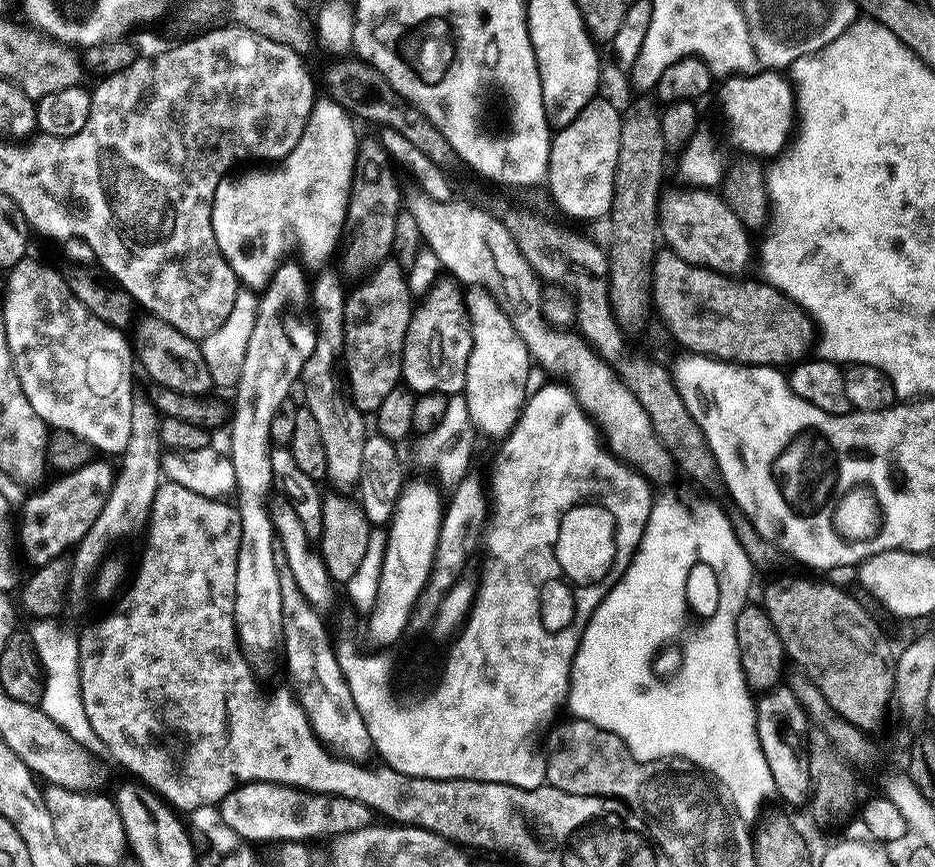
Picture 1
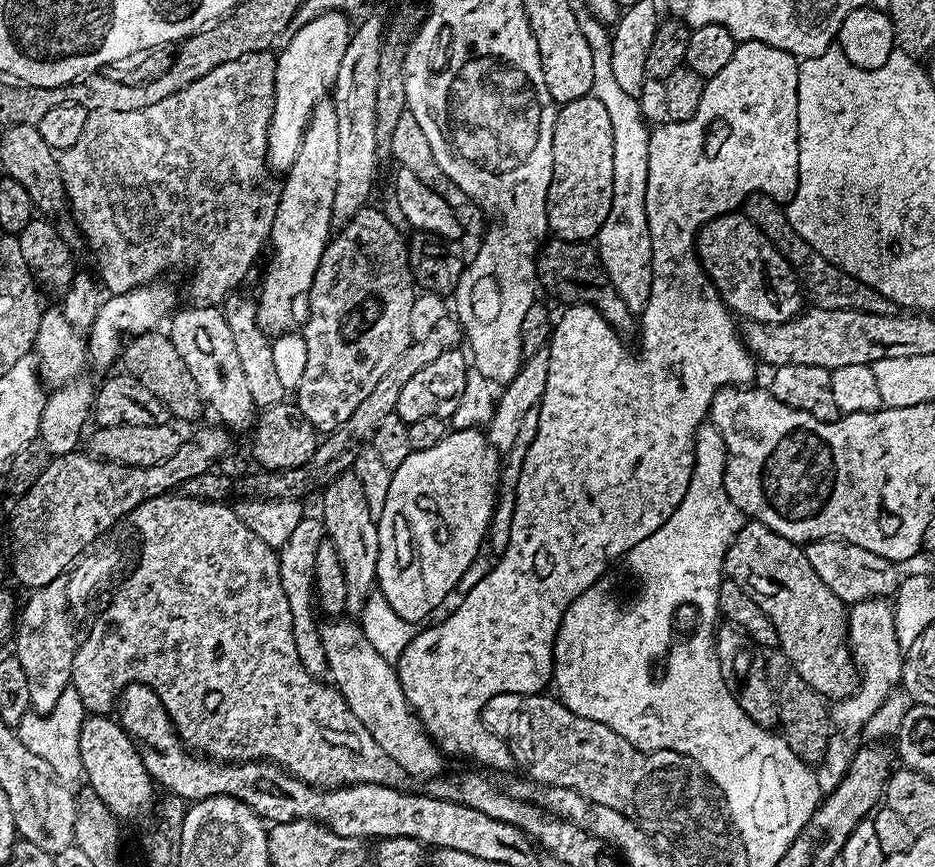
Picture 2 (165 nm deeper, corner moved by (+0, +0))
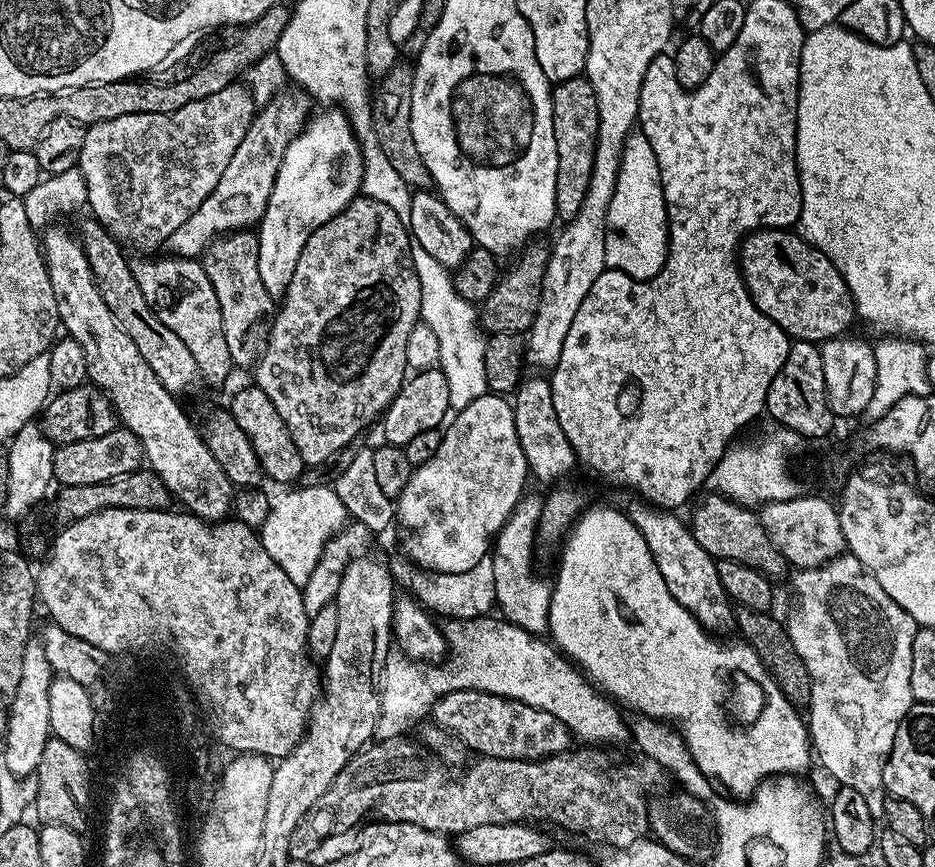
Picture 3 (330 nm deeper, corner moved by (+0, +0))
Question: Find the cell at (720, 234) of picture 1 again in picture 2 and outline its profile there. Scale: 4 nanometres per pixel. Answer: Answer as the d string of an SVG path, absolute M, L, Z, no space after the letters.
M743 211L726 212L705 224L696 238L696 251L705 272L737 317L748 316L744 318L771 326L785 324L787 320L801 315L806 300L802 295L802 285L796 278L796 272L790 266L790 262L773 246L772 240L766 238L766 234L762 234L762 230L758 230L758 226L754 226L754 222L750 222L750 218L746 218Z

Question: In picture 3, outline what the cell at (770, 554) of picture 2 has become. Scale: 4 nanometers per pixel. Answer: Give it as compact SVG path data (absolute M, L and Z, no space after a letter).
M701 495L695 501L696 509L692 512L692 520L690 519L690 527L698 546L705 548L717 560L742 562L744 566L758 570L763 576L777 578L776 576L782 575L786 561L774 543L770 542L766 530L760 524L759 515L733 500L727 500L725 496L707 495Z

